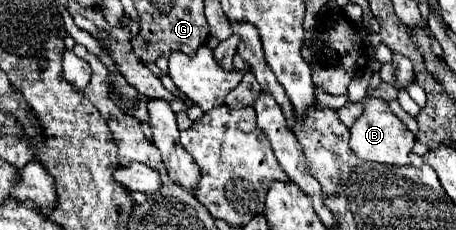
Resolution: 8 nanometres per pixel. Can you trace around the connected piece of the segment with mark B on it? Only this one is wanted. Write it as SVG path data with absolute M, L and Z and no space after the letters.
M367 98L363 102L363 114L351 126L351 150L371 162L381 164L409 164L409 152L415 144L415 136L407 130L407 126L389 110L389 104L379 98Z

